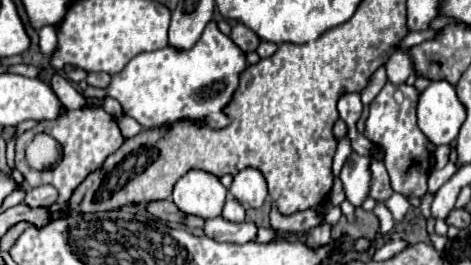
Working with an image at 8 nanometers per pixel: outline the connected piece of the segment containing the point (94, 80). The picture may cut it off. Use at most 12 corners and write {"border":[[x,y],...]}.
{"border":[[90,74],[86,82],[94,88],[108,88],[110,74]]}

